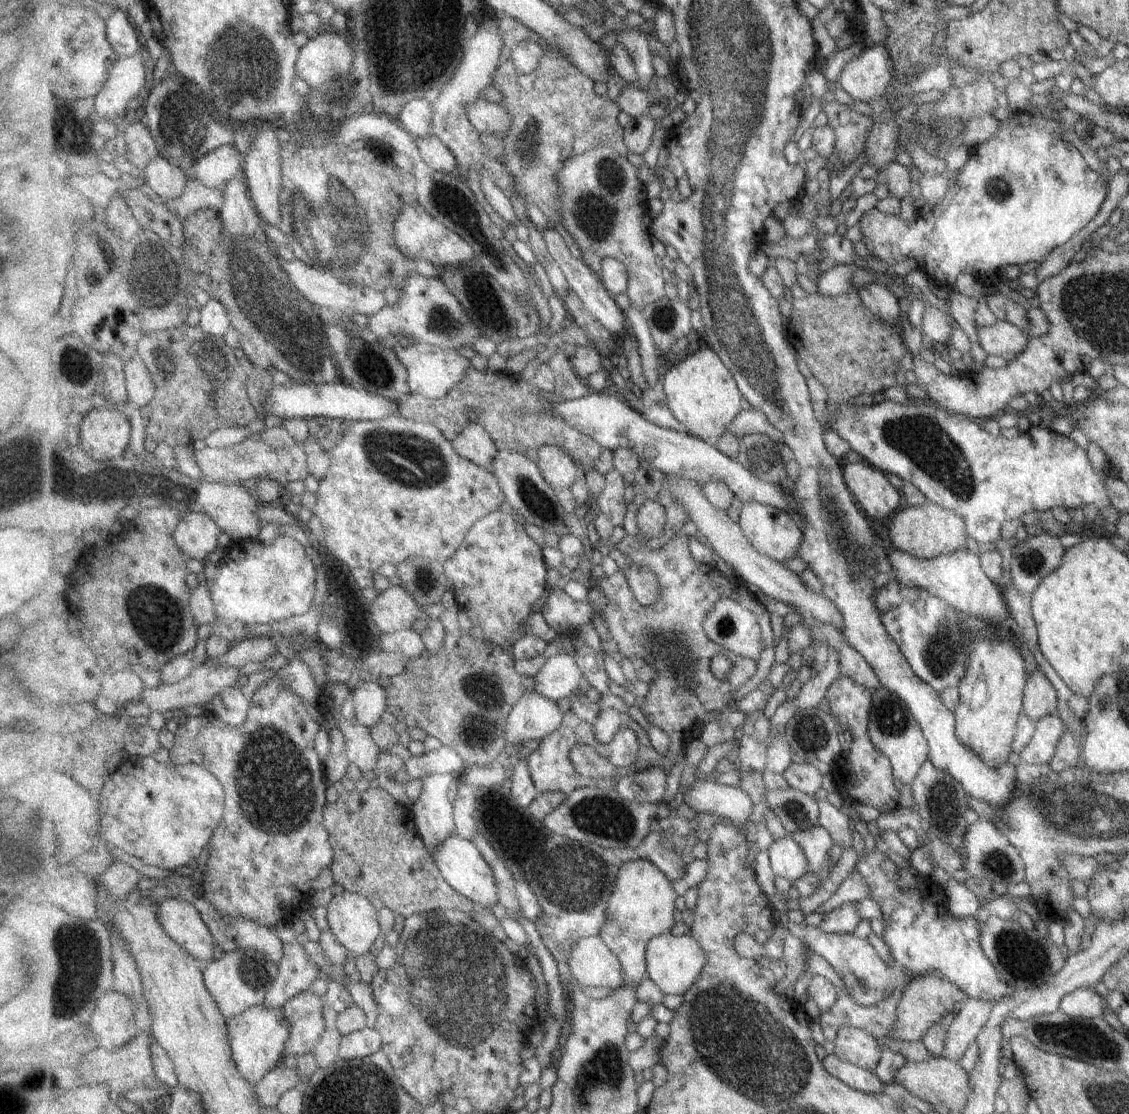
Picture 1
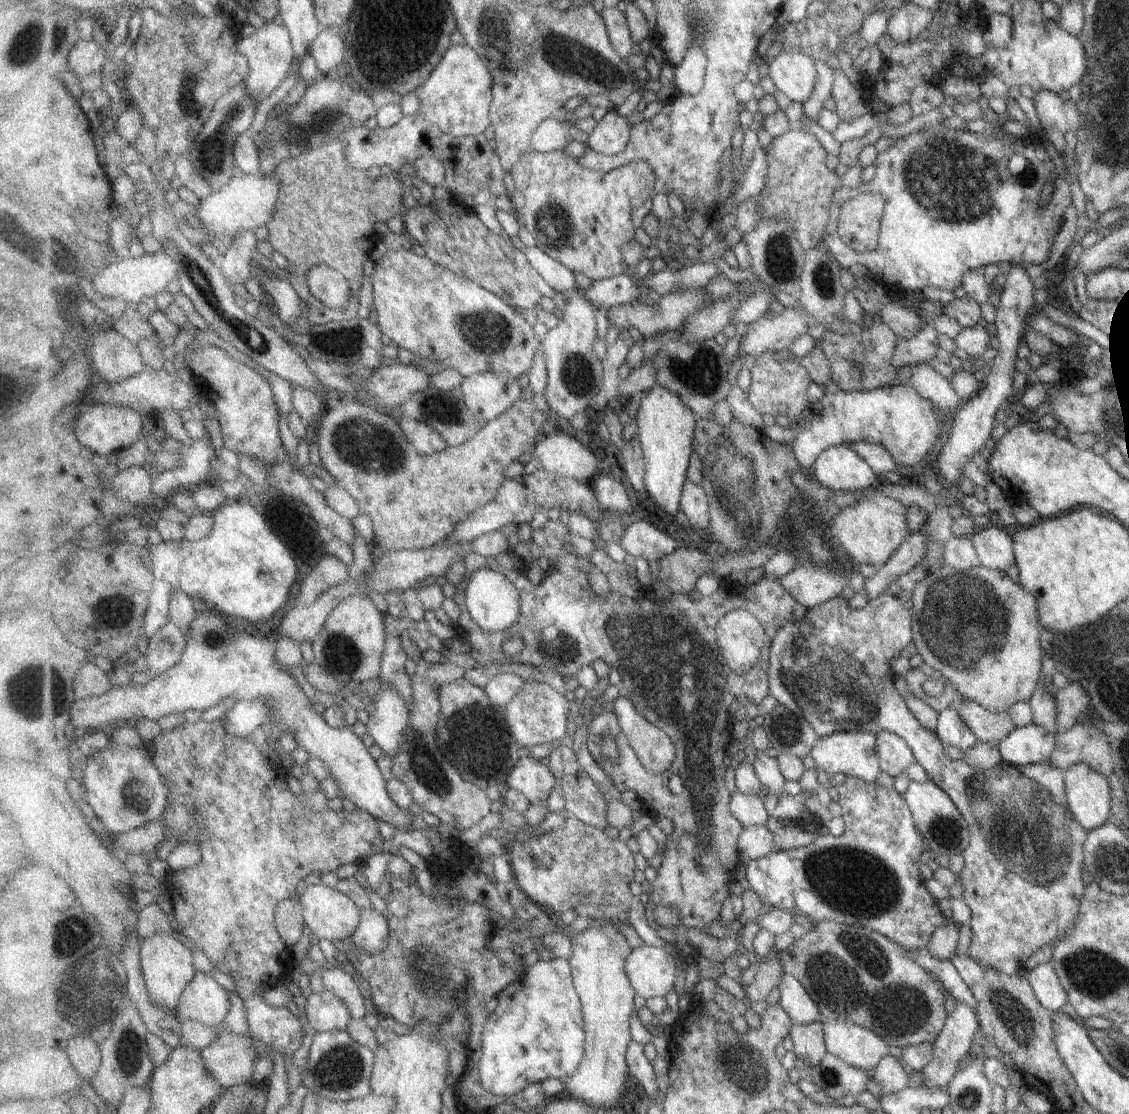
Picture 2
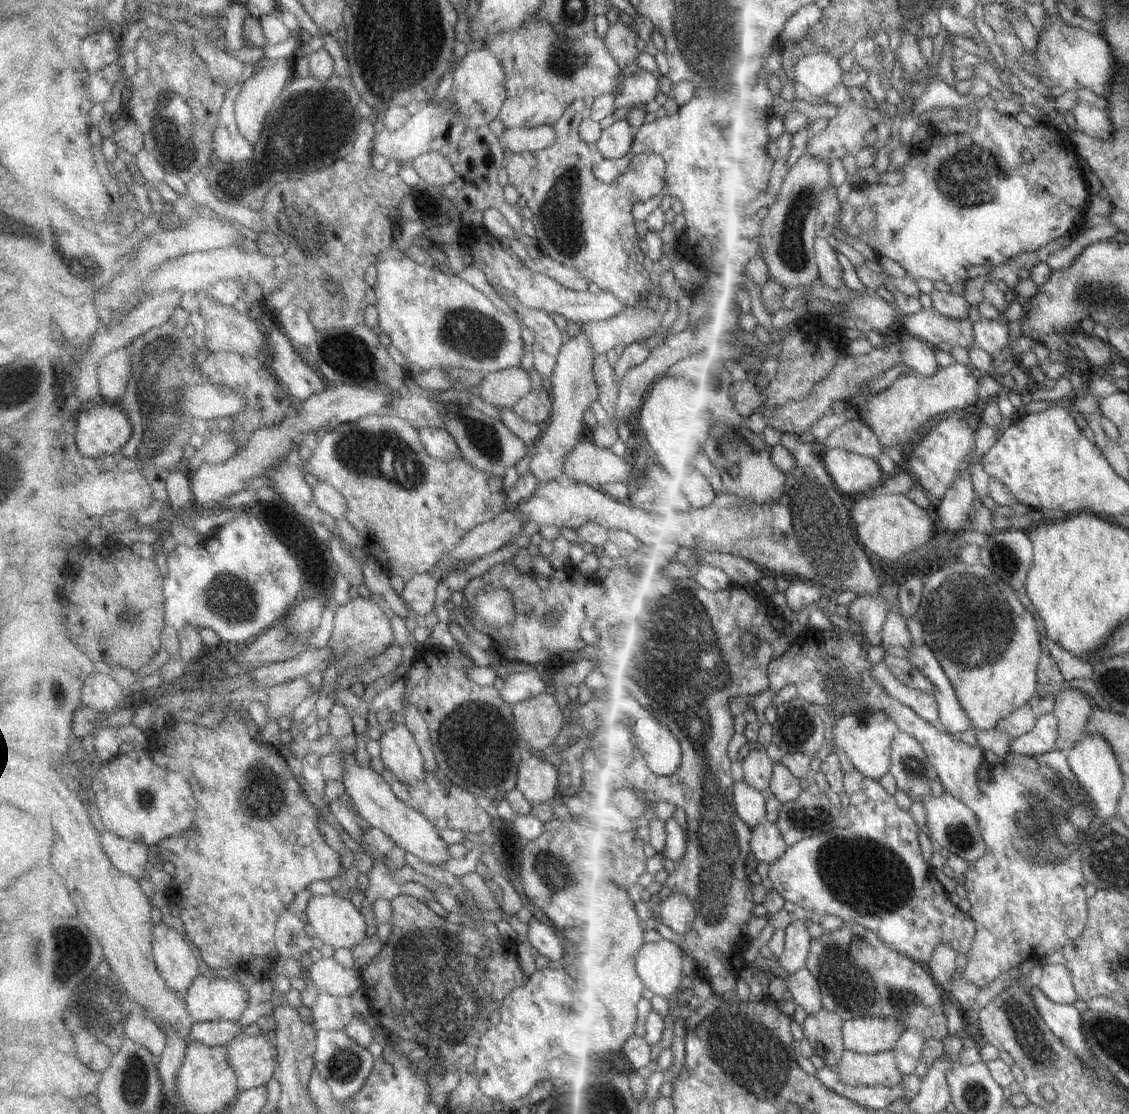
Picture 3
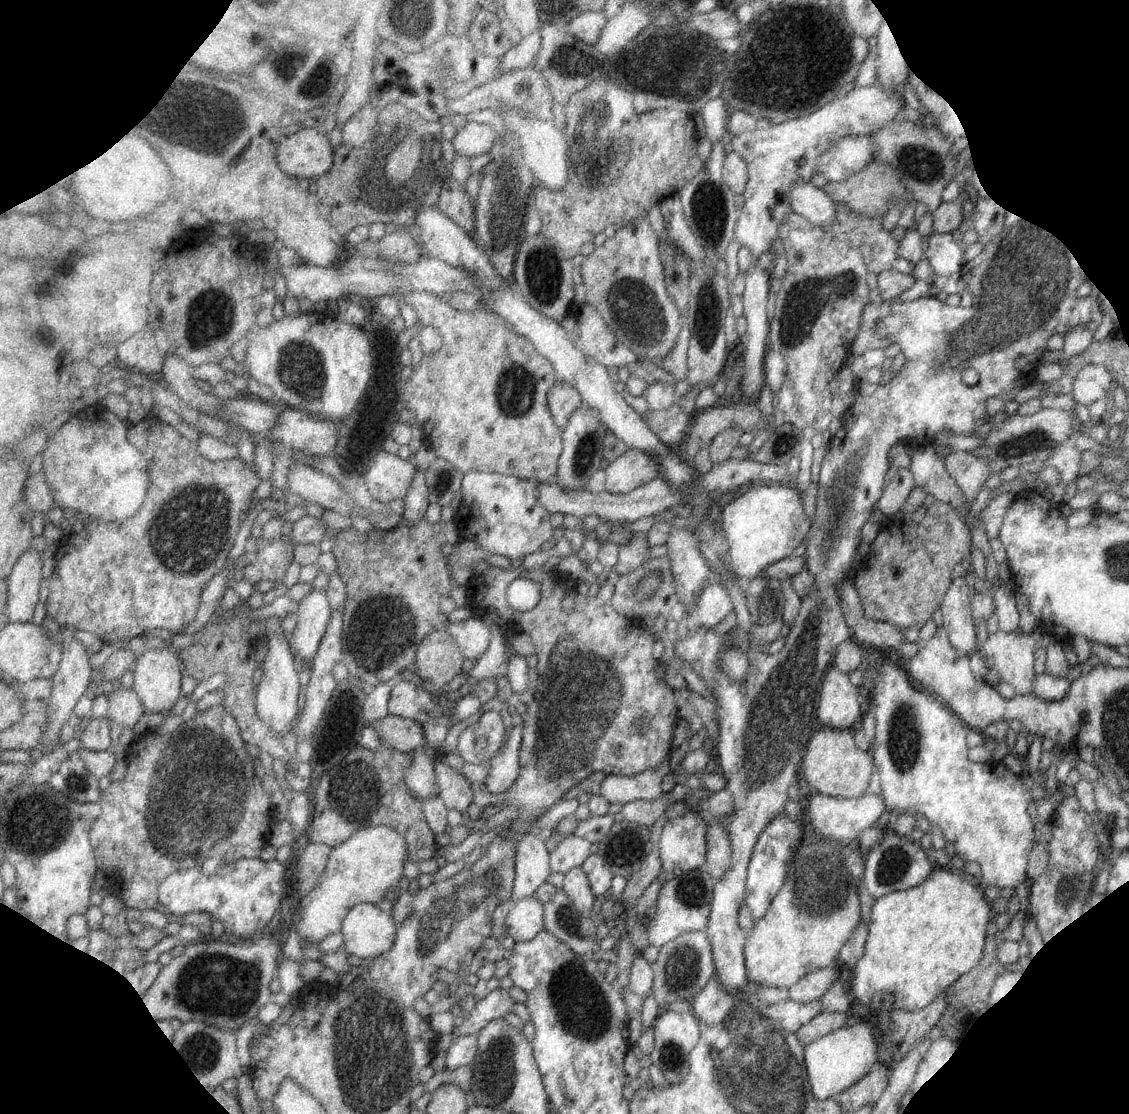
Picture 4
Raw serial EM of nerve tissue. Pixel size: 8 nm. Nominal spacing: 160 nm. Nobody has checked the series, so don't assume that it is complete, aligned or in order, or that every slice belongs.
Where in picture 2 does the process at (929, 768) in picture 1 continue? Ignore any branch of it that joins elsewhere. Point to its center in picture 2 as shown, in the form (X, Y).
(896, 756)

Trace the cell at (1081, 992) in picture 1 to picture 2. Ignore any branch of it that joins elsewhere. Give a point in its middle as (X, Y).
(1047, 990)

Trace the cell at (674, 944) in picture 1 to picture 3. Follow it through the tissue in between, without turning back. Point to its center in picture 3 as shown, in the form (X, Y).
(661, 964)

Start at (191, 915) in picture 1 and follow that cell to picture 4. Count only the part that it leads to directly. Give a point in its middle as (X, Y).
(28, 574)

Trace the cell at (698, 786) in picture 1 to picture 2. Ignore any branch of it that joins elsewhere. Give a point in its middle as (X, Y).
(751, 810)

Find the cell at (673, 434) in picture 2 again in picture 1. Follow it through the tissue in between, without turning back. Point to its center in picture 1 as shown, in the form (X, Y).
(702, 393)

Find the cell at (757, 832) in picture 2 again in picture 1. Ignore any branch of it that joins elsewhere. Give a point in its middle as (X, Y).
(788, 859)

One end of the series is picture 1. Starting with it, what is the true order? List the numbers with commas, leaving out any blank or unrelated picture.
1, 4, 3, 2

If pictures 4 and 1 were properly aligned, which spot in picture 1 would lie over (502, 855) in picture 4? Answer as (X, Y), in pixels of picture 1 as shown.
(717, 821)

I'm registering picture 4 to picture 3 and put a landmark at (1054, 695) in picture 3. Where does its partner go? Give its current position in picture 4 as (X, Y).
(833, 989)

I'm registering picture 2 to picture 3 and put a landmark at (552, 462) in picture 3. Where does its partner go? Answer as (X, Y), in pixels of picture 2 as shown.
(553, 457)

